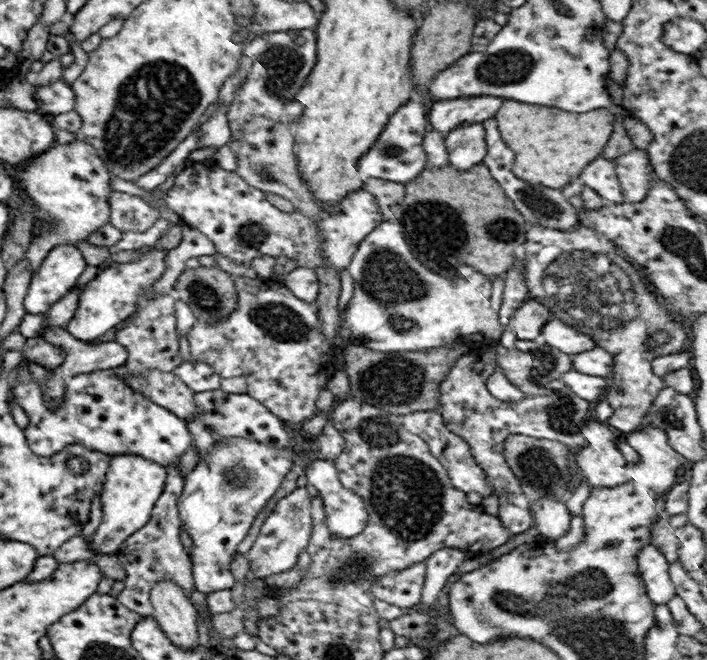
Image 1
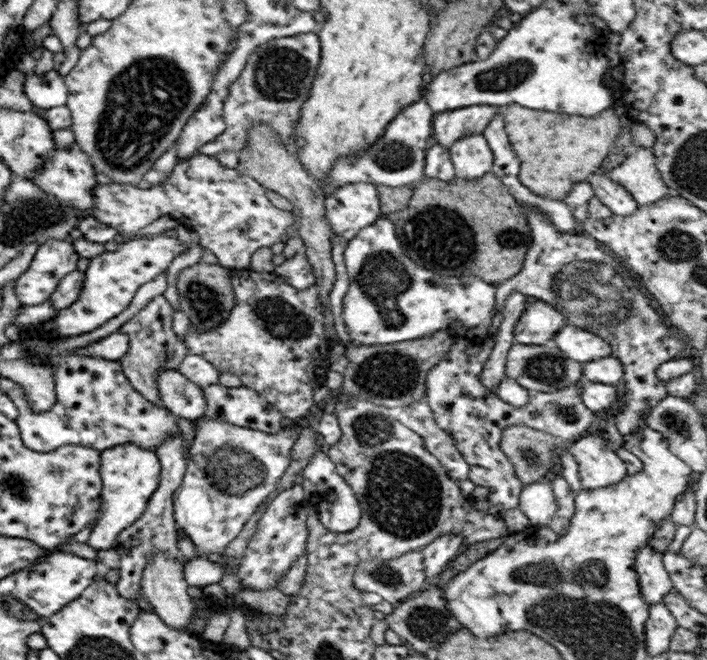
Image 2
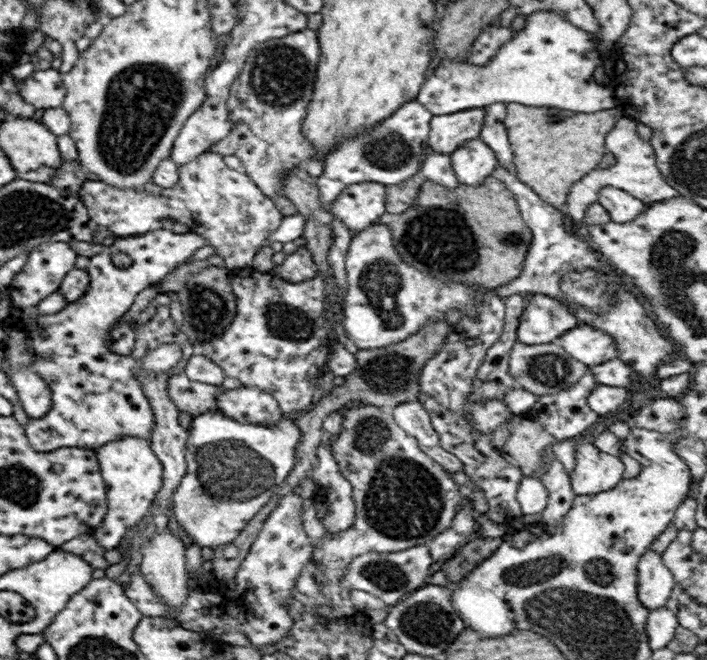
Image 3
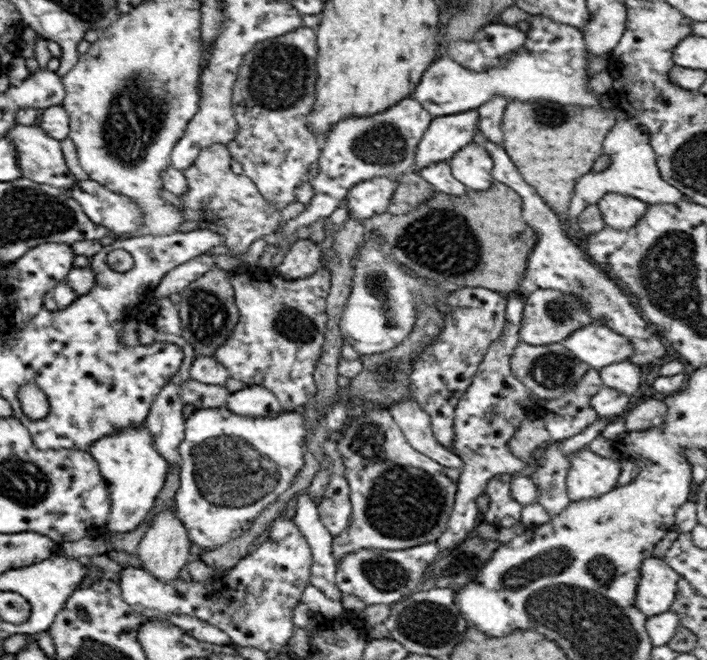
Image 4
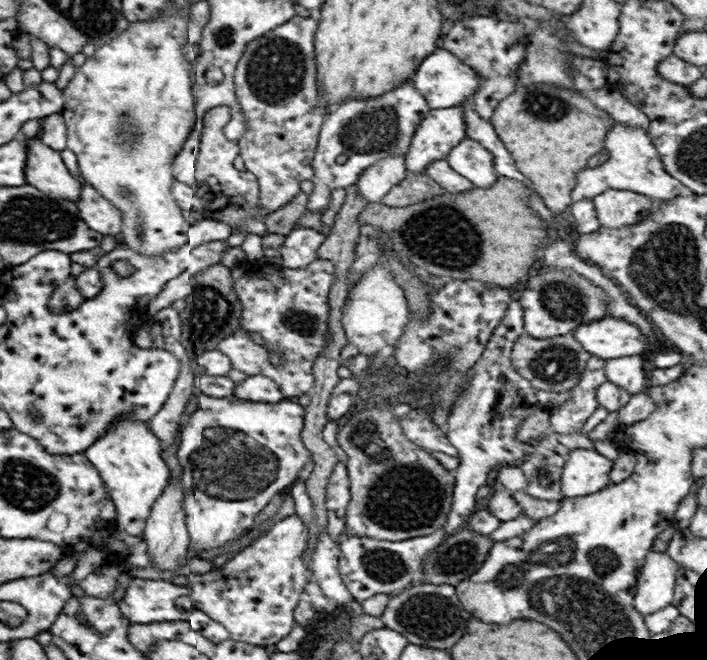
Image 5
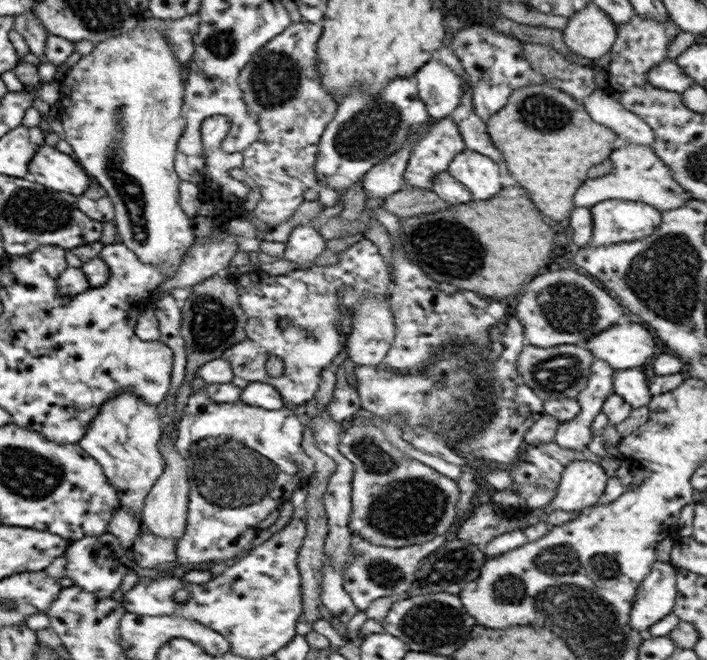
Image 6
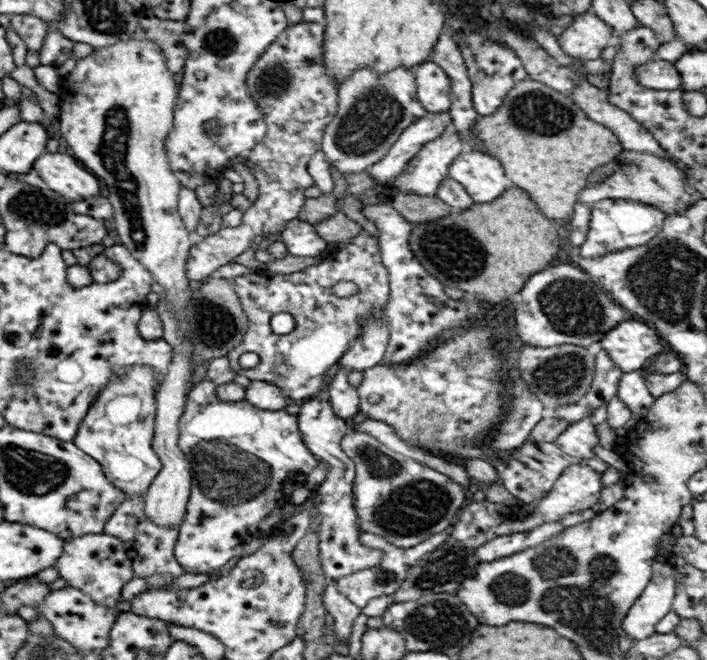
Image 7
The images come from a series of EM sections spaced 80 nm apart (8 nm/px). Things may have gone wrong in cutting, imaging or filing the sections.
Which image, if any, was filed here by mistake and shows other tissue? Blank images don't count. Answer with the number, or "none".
none

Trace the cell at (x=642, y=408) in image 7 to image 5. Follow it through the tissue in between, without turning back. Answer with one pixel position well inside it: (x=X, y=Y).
(x=627, y=374)

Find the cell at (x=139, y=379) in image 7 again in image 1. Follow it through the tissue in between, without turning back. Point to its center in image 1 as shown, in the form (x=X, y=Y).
(x=132, y=485)

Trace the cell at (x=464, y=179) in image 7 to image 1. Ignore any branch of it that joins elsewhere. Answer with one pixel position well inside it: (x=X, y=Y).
(x=465, y=146)

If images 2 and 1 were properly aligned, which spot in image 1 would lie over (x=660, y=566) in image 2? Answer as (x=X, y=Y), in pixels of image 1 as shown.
(x=665, y=572)

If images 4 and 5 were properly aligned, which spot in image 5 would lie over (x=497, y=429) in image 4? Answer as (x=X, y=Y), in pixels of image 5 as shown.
(x=496, y=421)

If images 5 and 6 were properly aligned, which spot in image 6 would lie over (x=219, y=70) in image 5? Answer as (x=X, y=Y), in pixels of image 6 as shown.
(x=220, y=78)

